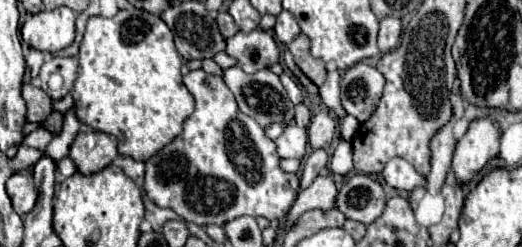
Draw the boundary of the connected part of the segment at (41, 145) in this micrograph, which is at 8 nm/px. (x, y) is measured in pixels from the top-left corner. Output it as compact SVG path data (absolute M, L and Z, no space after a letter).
M40 127L40 129L36 129L36 131L32 131L30 135L26 135L24 137L24 141L22 141L22 145L28 145L28 147L34 147L34 149L38 149L38 151L46 151L46 147L48 147L48 143L54 139L54 133L50 133L48 129L44 129L44 127Z

